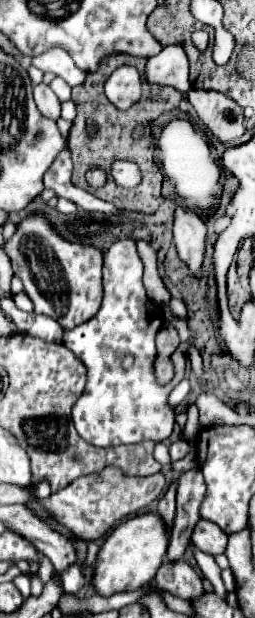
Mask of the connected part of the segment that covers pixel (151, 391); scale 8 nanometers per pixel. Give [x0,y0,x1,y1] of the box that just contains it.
[63,240,187,446]

